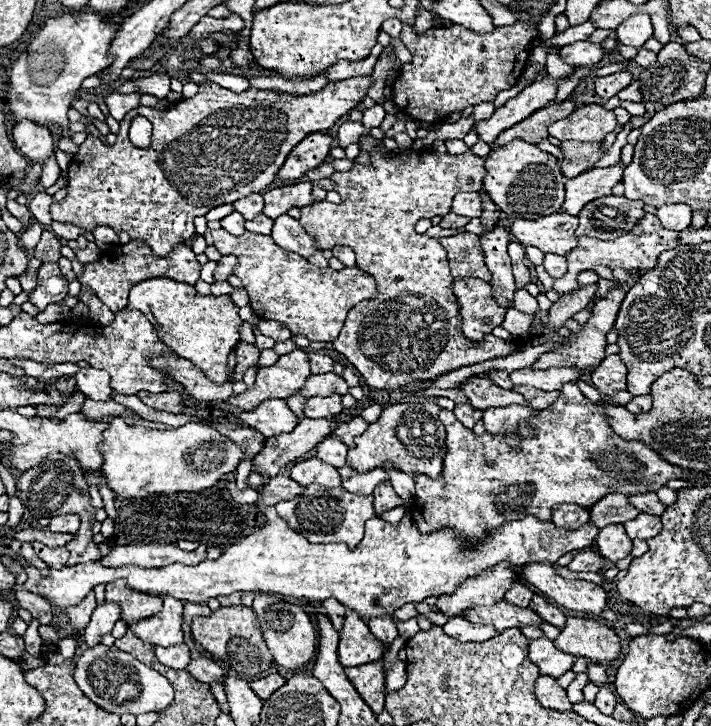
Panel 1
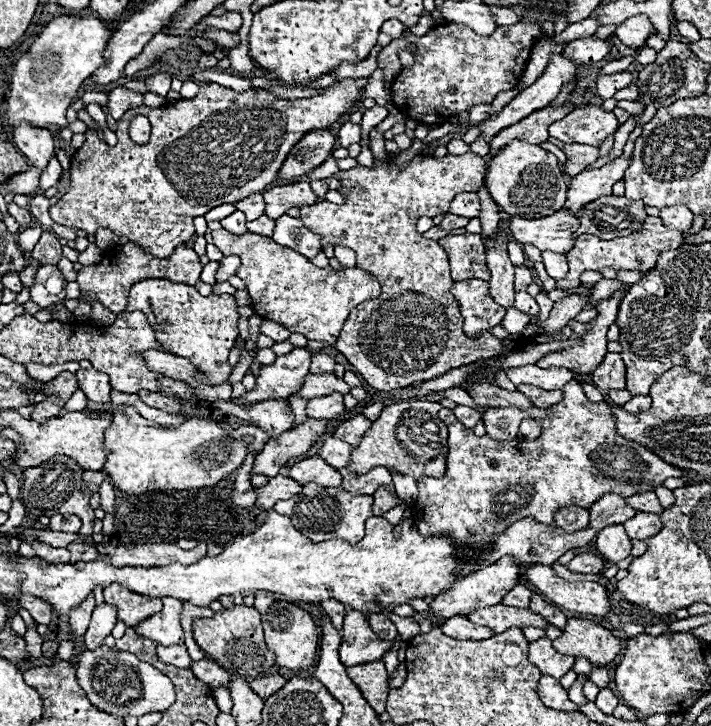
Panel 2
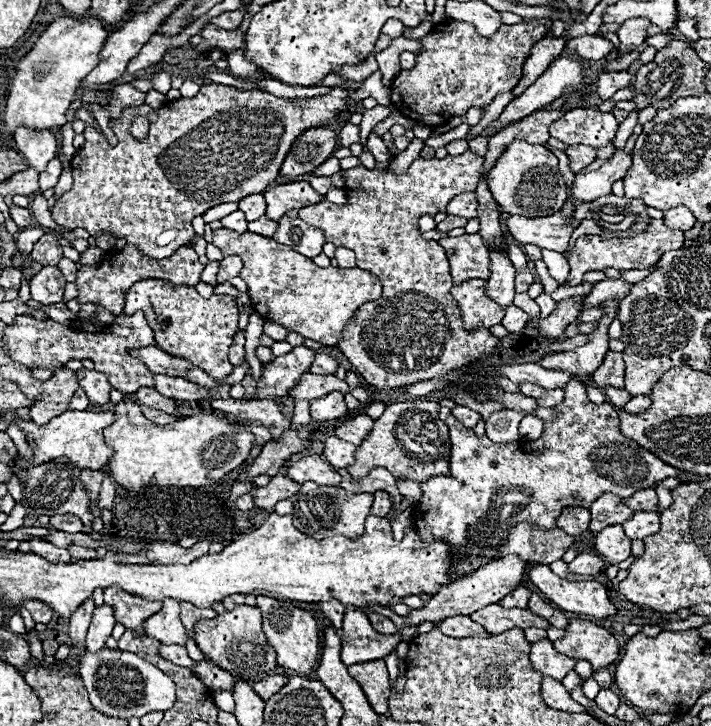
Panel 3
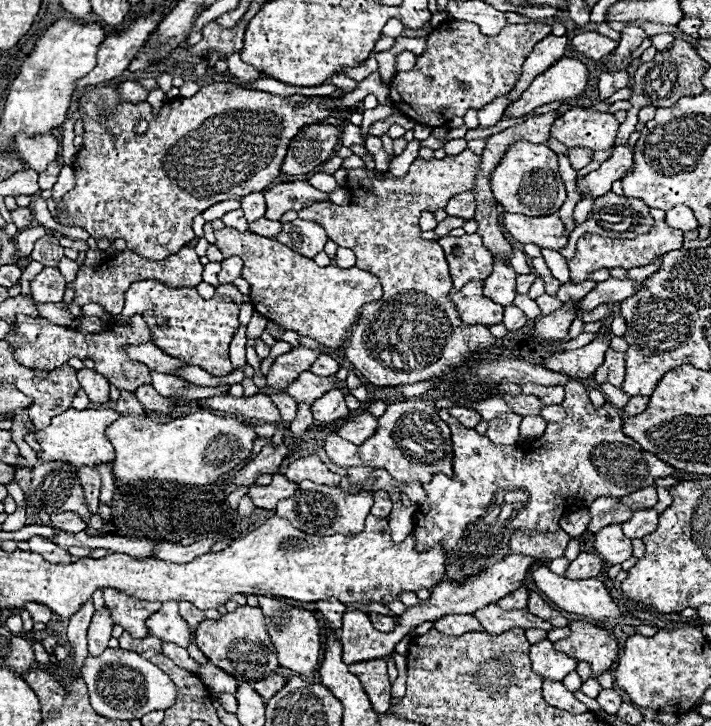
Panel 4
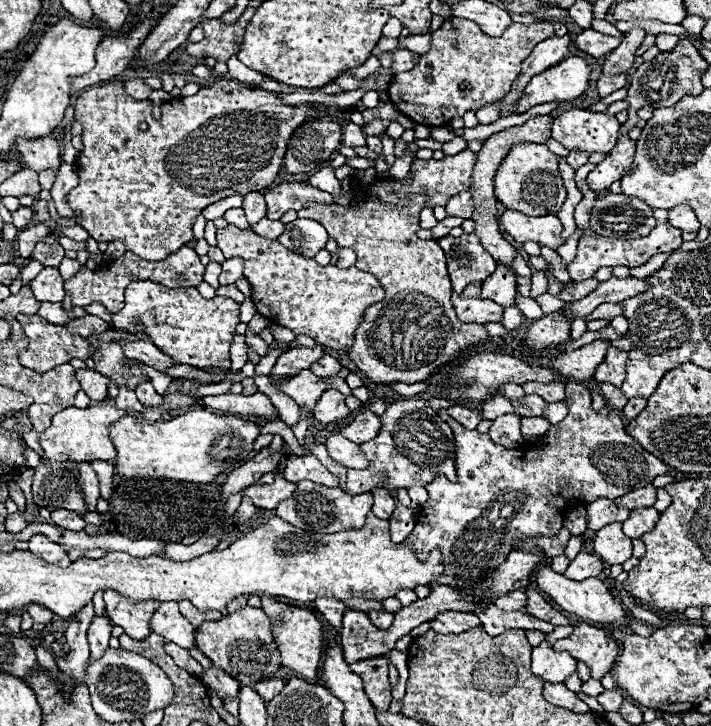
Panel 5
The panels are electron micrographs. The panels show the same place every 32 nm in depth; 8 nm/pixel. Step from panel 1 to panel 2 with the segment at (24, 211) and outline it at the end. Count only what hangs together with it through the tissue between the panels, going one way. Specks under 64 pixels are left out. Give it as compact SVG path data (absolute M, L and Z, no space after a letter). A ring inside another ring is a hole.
M10 202L10 204L8 204L8 212L10 212L10 216L14 216L14 220L16 220L22 228L28 228L28 226L32 224L32 214L30 214L28 208L22 208L22 206Z

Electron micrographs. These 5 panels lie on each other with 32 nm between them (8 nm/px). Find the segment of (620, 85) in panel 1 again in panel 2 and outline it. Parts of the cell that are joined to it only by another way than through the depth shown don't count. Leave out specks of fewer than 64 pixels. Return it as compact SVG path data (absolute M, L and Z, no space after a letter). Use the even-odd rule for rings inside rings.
M618 72L618 74L604 74L598 76L596 80L596 92L600 94L602 100L612 98L618 90L626 88L632 84L632 74L630 72Z

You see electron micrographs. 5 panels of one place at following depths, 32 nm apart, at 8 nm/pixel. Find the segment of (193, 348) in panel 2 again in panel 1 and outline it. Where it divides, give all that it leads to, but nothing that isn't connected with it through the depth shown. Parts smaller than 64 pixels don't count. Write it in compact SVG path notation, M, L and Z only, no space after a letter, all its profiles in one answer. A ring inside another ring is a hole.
M150 278L132 286L128 296L128 308L144 312L154 324L160 340L180 358L196 364L208 380L224 384L228 380L228 354L240 342L240 316L236 304L228 294L222 296L200 296L194 286L174 282L168 278Z

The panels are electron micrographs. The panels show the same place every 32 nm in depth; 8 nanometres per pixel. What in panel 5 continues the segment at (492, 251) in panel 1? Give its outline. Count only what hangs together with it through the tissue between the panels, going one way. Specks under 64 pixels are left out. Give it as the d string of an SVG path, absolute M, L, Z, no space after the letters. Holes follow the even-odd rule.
M496 266L496 272L492 276L488 276L488 280L484 280L480 296L484 300L492 300L492 302L500 304L502 308L514 306L516 276L512 272L508 272L504 266Z

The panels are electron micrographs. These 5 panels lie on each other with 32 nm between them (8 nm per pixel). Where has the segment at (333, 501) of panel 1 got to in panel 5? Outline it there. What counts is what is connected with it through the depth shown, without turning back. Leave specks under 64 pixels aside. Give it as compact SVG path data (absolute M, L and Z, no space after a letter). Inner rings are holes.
M302 480L296 484L296 492L292 494L292 498L278 504L276 516L288 520L298 528L310 528L312 532L330 534L346 528L360 528L370 508L372 508L372 492L364 492L360 496L348 496L342 488L326 488L322 484Z

